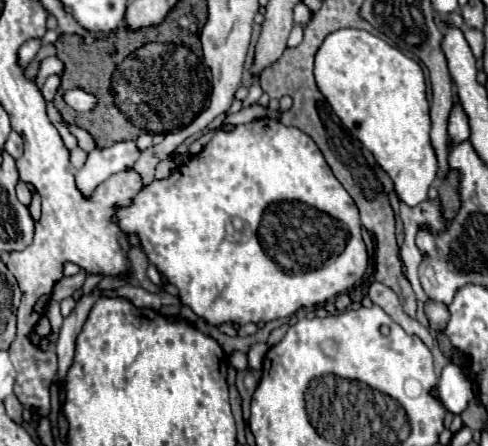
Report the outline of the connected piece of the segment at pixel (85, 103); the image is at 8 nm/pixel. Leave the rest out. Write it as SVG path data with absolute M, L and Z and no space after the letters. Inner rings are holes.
M72 89L63 93L63 99L69 107L77 109L80 112L87 112L95 107L97 99L94 95L85 93L82 89Z

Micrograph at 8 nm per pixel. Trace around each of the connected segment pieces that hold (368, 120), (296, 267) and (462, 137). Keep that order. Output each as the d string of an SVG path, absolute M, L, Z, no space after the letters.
M339 29L317 49L315 81L341 123L389 173L397 197L407 205L425 201L437 175L437 157L429 139L429 101L419 63L363 29Z
M263 117L249 125L237 125L233 131L217 131L211 137L211 141L203 147L203 151L195 157L195 161L189 167L179 167L177 171L171 173L171 177L163 181L153 181L153 185L143 187L139 195L133 199L131 207L117 211L117 219L119 219L119 227L125 233L137 233L141 237L141 245L149 257L149 263L153 263L159 269L159 273L165 275L163 279L167 279L179 289L181 303L187 305L199 319L215 327L223 323L237 323L237 325L259 323L259 321L267 323L273 319L291 317L301 307L311 309L311 307L325 305L329 299L337 297L343 291L353 289L361 281L369 265L369 253L361 237L361 221L359 221L357 205L351 199L351 195L345 191L345 187L335 179L327 161L323 159L323 153L307 133L295 127L285 127L277 119Z
M453 105L451 113L449 113L449 119L447 119L447 133L449 133L451 147L457 147L459 143L467 141L469 135L471 135L469 119L467 119L465 111L455 111L455 105Z

